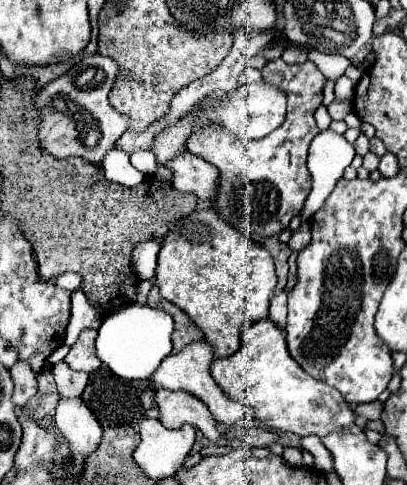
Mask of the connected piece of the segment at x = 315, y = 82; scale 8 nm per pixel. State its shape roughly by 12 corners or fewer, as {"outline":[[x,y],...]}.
{"outline":[[312,61],[264,65],[286,89],[276,131],[186,145],[220,171],[216,211],[246,237],[278,235],[312,185],[308,147],[326,83]]}

